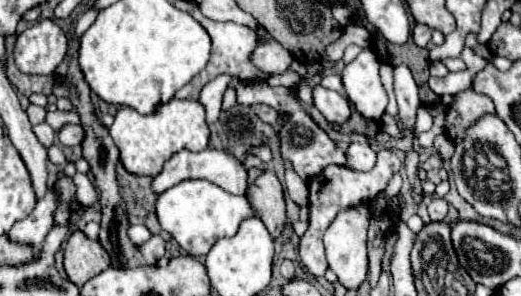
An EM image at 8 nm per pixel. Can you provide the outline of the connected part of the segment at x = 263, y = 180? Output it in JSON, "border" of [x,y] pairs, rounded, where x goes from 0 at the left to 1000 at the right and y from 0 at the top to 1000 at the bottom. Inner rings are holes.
{"border":[[[526,581],[499,588],[476,635],[476,682],[507,750],[522,804],[534,804],[549,764],[549,696],[541,622]]]}

